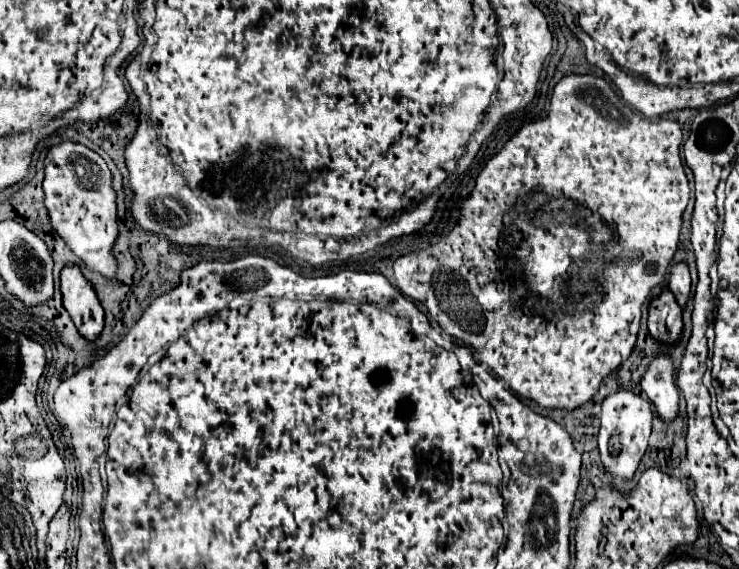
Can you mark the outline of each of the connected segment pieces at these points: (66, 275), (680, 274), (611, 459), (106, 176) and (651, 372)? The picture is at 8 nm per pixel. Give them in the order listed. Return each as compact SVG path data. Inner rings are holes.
M79 265L61 269L61 295L79 333L89 341L95 341L103 331L103 307Z
M675 263L671 267L671 275L669 275L669 289L675 293L677 303L681 307L685 307L687 299L689 299L689 289L691 289L691 277L689 277L689 267L687 263Z
M619 389L605 397L601 403L601 431L599 431L599 451L605 471L611 479L633 479L637 465L647 449L647 441L651 435L653 411L651 403L633 391Z
M63 141L49 149L45 157L45 207L49 209L53 229L67 241L71 251L87 265L87 269L105 275L107 279L115 277L117 261L113 257L113 245L117 241L117 205L115 205L115 191L111 185L111 171L101 155L91 151L89 147L73 141Z
M659 351L653 357L643 375L641 387L665 421L671 421L677 415L679 389L675 385L675 367L669 353Z

